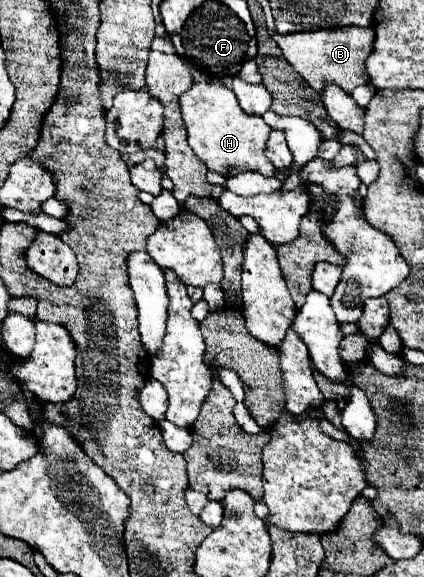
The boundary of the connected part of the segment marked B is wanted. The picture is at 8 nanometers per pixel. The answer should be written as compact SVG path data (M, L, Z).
M341 27L341 29L321 29L321 31L301 31L279 35L273 33L275 43L283 51L285 61L317 91L321 93L325 85L337 85L345 93L351 93L359 85L367 85L369 77L365 71L365 59L369 57L375 41L373 27Z

